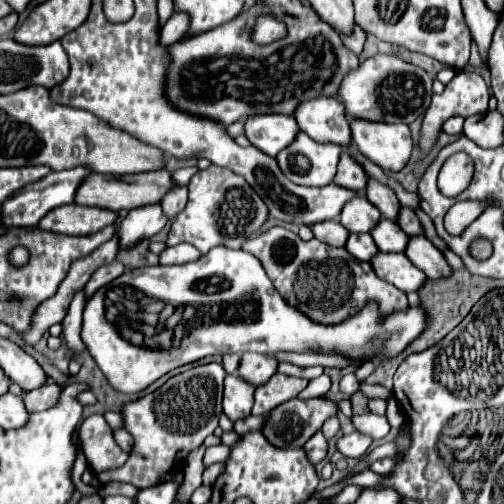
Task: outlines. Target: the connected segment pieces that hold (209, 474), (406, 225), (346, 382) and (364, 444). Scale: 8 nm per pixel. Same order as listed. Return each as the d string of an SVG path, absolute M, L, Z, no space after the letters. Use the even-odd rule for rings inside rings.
M217 462L217 464L211 464L205 472L203 472L203 484L205 486L211 486L217 478L219 478L219 474L225 470L225 464L223 462Z
M401 206L401 216L397 220L397 224L403 228L403 232L407 232L409 236L423 236L423 226L417 218L417 214L411 208Z
M345 374L345 376L341 378L341 392L347 394L347 396L351 396L351 394L355 394L357 390L359 390L359 382L357 382L355 374Z
M353 432L353 434L341 436L341 438L337 440L337 450L339 450L345 458L361 458L361 456L367 452L369 444L371 444L369 436L363 436L363 434L359 434L359 432Z

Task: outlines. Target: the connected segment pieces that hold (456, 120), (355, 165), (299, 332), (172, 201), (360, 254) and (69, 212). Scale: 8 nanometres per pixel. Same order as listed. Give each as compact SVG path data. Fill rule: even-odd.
M461 116L449 118L449 120L443 124L443 132L445 132L445 134L463 134L463 122L465 122L465 118L461 118Z
M345 150L341 154L339 170L337 170L337 176L335 176L333 182L343 186L343 188L353 188L355 192L363 192L365 184L369 182L369 176L367 176L365 168Z
M223 244L211 248L207 254L203 254L199 260L189 262L189 264L181 264L181 266L143 266L143 268L135 268L129 270L125 274L121 274L115 282L107 284L105 288L99 288L85 304L83 310L83 332L81 338L87 344L89 354L95 358L97 366L101 368L101 372L105 374L105 378L109 380L109 384L123 394L137 394L143 392L147 386L151 386L155 380L159 380L163 374L185 366L189 362L201 360L205 356L213 356L213 354L233 354L233 352L259 352L259 354L275 354L279 350L291 350L291 352L315 352L315 350L323 350L323 352L333 352L339 350L351 358L371 358L371 360L381 360L385 356L395 356L397 352L401 352L411 340L417 338L417 334L421 334L421 328L425 328L425 320L423 320L423 312L421 306L411 306L407 312L395 312L393 316L387 318L379 318L377 312L377 304L369 302L357 316L351 316L349 320L337 324L337 326L319 326L313 324L307 316L303 316L301 312L293 310L291 306L285 304L285 300L279 296L279 292L273 288L271 280L267 278L261 262L245 250L235 250L235 248L227 248ZM137 294L149 296L153 300L161 300L173 306L197 306L197 304L205 304L205 306L213 306L213 304L231 304L231 302L249 302L253 300L257 304L257 312L251 314L249 320L233 320L233 322L225 322L225 318L219 318L217 322L211 324L203 324L199 328L193 328L189 332L189 336L185 336L179 346L163 352L163 350L151 350L145 346L137 346L131 340L133 334L133 320L129 320L127 310L123 306L125 298L133 298Z
M177 186L175 192L169 192L163 200L161 200L161 208L163 208L163 214L169 218L169 220L175 220L175 216L185 210L185 204L187 204L187 186Z
M351 234L347 246L349 246L349 252L363 262L369 262L375 254L379 254L379 248L375 246L371 234Z
M67 204L67 206L51 210L47 216L41 218L37 226L41 230L51 230L61 234L93 234L103 230L105 226L115 224L117 218L119 214L111 210Z

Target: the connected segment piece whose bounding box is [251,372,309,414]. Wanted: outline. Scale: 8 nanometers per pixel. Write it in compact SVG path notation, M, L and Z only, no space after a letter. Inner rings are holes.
M275 374L267 384L257 386L255 390L255 406L253 414L269 414L275 406L295 398L305 386L309 384L307 378L295 378L295 376L285 376L285 374Z

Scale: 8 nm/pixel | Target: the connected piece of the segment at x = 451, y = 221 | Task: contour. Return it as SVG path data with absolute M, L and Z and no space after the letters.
M459 201L456 202L444 217L444 226L451 234L461 234L477 216L483 212L489 202Z

